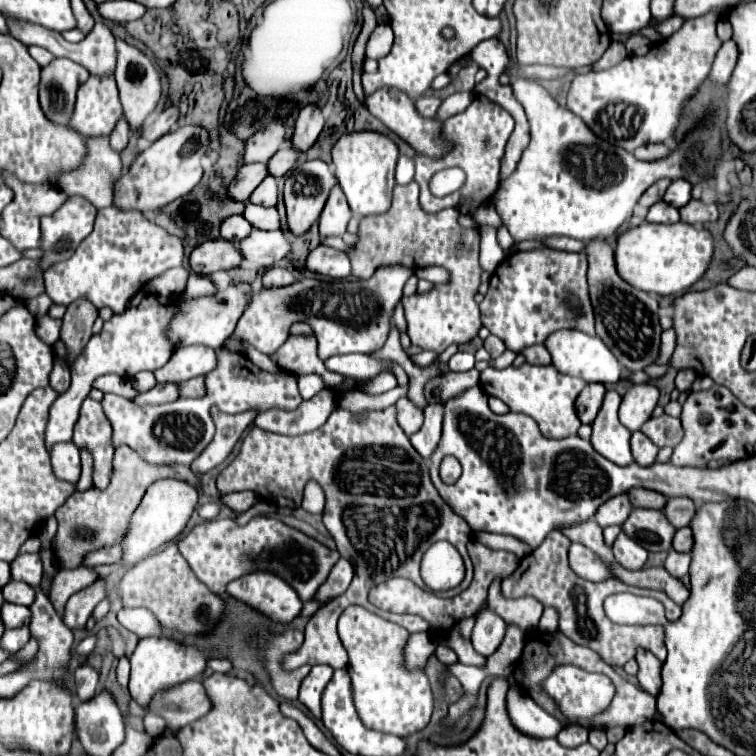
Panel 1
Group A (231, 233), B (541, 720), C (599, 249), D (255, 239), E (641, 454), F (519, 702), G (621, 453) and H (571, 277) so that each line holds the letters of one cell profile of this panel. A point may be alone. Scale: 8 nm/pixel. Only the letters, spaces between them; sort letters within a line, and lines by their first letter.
A
B F
C
D
E
G
H

